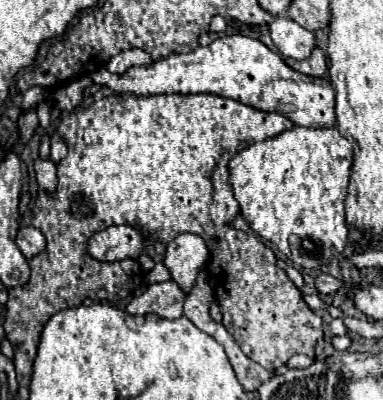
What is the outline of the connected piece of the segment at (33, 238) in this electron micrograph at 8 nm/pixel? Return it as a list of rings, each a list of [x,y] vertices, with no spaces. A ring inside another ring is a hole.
[[[26,226],[26,228],[20,228],[18,230],[18,236],[16,236],[16,244],[20,248],[20,252],[30,260],[32,256],[40,254],[44,248],[46,248],[46,240],[42,236],[42,232],[34,226]]]

